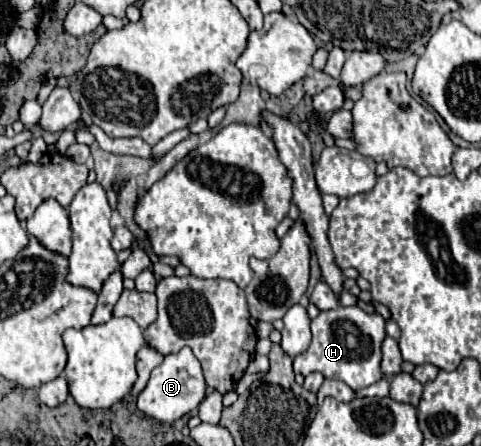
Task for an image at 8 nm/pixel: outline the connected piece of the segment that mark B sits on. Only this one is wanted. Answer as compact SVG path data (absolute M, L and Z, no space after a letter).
M184 347L180 353L166 355L164 361L156 369L152 369L148 385L138 395L138 409L156 421L174 423L182 415L198 409L204 397L206 397L206 383L202 377L200 363L190 351L190 347Z

